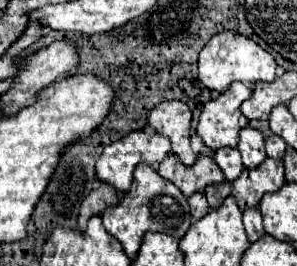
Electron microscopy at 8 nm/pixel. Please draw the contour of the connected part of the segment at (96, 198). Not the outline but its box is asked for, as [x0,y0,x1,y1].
[78,183,118,231]

